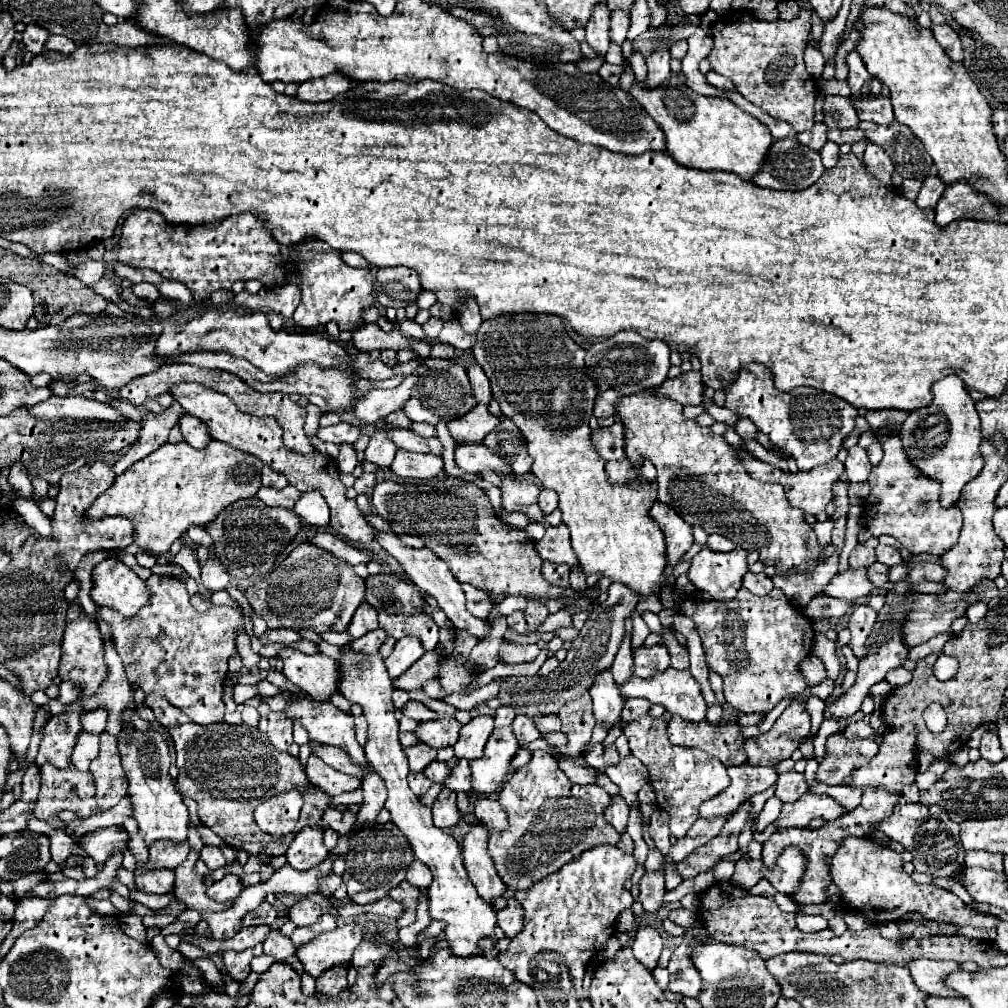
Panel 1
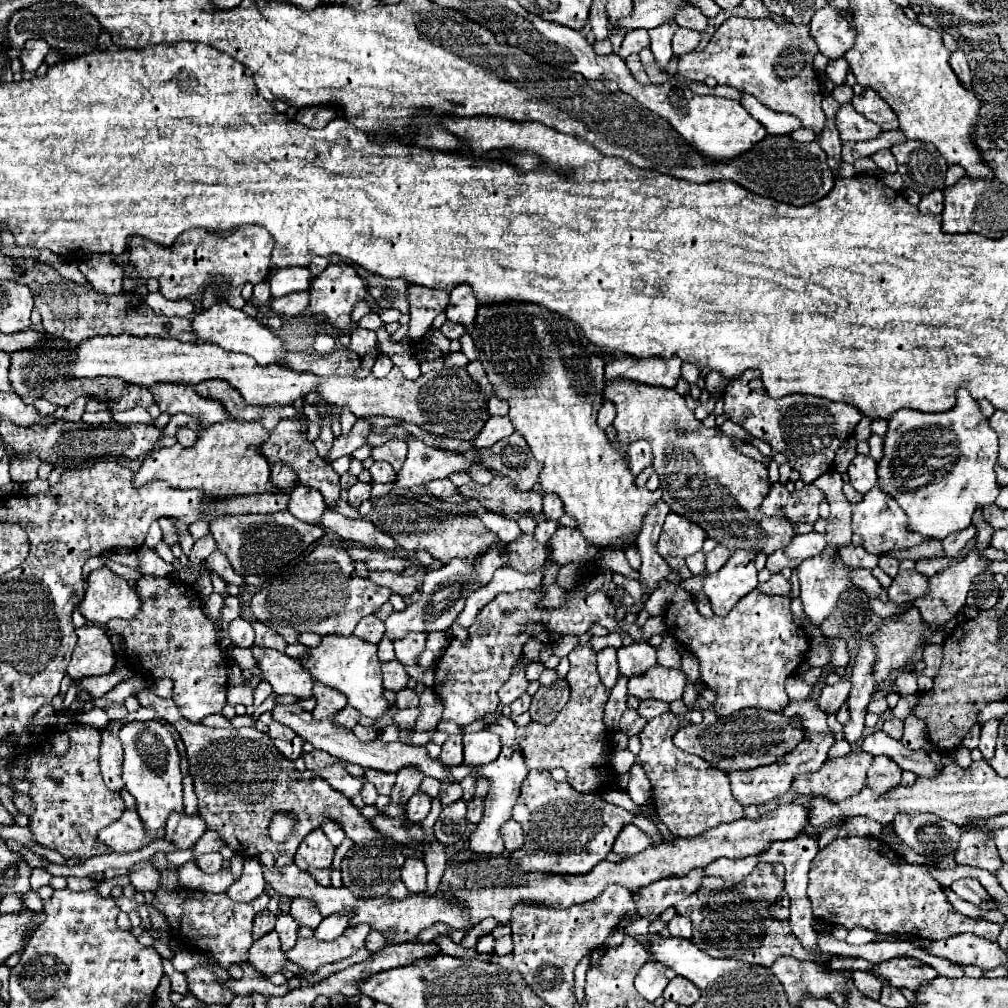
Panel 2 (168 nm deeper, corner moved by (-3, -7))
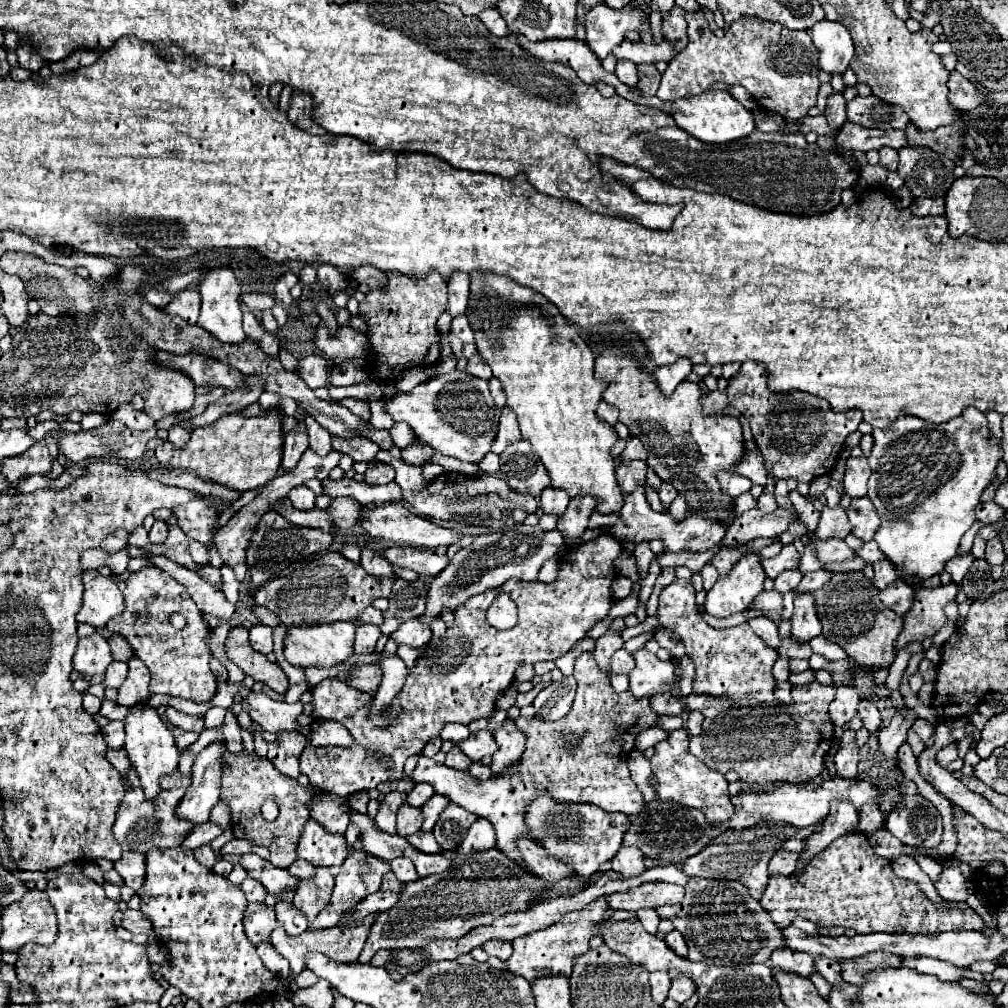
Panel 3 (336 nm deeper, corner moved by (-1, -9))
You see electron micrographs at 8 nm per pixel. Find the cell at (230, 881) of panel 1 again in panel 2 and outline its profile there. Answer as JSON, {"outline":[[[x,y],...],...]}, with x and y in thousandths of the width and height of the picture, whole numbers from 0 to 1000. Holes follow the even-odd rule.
{"outline":[[[243,850],[241,868],[225,882],[227,890],[231,894],[243,894],[245,896],[245,894],[255,892],[263,884],[265,884],[265,876],[263,876],[261,866],[259,866],[257,850]]]}

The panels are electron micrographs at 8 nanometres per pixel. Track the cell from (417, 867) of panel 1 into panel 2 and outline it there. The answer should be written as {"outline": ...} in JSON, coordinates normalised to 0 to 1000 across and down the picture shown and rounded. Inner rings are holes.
{"outline":[[[404,852],[398,858],[398,874],[402,876],[402,880],[410,886],[422,884],[422,856],[418,852]]]}

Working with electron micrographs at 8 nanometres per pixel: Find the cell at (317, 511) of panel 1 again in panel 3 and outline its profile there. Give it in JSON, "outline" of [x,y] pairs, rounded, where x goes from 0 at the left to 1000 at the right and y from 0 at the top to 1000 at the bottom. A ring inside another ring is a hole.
{"outline":[[[303,481],[291,483],[285,493],[287,493],[289,499],[291,499],[295,505],[299,505],[299,507],[311,505],[311,503],[313,503],[313,495],[314,495],[314,491],[313,491],[307,483],[303,483]]]}

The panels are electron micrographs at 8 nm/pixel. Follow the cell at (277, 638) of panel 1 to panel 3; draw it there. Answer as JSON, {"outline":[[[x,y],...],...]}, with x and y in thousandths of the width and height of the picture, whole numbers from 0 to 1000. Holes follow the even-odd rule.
{"outline":[[[251,620],[249,622],[249,640],[257,648],[269,648],[271,646],[271,624],[265,620]]]}

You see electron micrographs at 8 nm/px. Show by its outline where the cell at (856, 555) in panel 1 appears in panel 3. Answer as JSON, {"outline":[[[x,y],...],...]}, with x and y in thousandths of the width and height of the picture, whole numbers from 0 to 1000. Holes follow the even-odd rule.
{"outline":[[[809,535],[809,541],[811,541],[811,553],[816,561],[836,559],[836,557],[850,553],[850,549],[846,545],[842,545],[838,537],[832,537],[832,535],[822,535],[822,537],[811,537]]]}

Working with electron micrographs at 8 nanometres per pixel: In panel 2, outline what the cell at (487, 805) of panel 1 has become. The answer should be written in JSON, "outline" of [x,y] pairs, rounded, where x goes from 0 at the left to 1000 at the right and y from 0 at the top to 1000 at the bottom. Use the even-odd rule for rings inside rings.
{"outline":[[[505,813],[499,820],[497,820],[497,828],[501,830],[501,842],[505,846],[509,844],[515,844],[519,840],[519,822],[513,814]]]}

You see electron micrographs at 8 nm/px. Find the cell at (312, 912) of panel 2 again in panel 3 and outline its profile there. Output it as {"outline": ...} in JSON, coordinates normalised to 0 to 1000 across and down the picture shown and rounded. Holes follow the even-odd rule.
{"outline":[[[316,860],[313,864],[311,872],[301,872],[293,884],[291,890],[291,898],[297,900],[297,904],[301,904],[301,908],[305,908],[305,914],[309,916],[326,896],[328,892],[328,884],[330,884],[330,868],[326,862]]]}

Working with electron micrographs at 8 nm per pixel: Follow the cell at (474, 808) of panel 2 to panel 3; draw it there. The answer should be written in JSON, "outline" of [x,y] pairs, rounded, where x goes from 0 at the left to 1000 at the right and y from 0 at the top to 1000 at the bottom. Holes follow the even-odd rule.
{"outline":[[[475,811],[463,824],[457,840],[453,842],[455,846],[465,846],[465,844],[477,844],[477,842],[487,842],[491,840],[491,824],[483,813]]]}

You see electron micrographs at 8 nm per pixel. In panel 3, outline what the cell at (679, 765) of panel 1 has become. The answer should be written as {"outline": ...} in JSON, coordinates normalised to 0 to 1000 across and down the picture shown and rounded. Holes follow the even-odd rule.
{"outline":[[[670,723],[670,725],[664,725],[662,733],[654,735],[648,741],[650,747],[644,755],[648,761],[652,791],[660,797],[674,797],[678,801],[693,803],[699,809],[703,818],[713,818],[713,816],[723,814],[723,811],[729,807],[729,801],[727,801],[723,785],[721,785],[721,773],[715,767],[699,761],[684,745],[680,745],[680,735],[684,735],[682,725]]]}

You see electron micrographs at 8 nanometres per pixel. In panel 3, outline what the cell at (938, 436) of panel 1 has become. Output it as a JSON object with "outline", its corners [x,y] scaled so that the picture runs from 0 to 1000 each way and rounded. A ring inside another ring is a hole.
{"outline":[[[961,404],[961,451],[957,418],[953,424],[943,420],[920,420],[904,412],[892,412],[884,424],[866,426],[866,447],[862,453],[864,475],[862,495],[874,511],[874,523],[868,529],[872,545],[884,555],[894,574],[904,578],[904,572],[920,574],[932,570],[936,561],[949,551],[955,529],[967,519],[967,503],[973,489],[985,477],[993,457],[993,441],[983,438],[983,428],[977,410]]]}

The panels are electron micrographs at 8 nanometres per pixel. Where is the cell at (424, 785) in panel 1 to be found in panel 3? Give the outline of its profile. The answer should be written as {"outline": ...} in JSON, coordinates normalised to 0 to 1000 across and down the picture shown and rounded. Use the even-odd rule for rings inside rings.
{"outline":[[[400,797],[394,805],[394,826],[398,830],[404,830],[404,828],[416,824],[418,818],[420,818],[418,801],[408,801],[406,797]]]}

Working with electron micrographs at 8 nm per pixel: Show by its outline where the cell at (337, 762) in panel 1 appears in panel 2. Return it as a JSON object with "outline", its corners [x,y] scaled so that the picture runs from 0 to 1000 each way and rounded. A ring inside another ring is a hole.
{"outline":[[[366,763],[366,767],[362,767],[362,773],[368,775],[374,781],[374,787],[378,789],[386,789],[392,777],[392,767],[382,767],[382,765],[370,765]]]}

